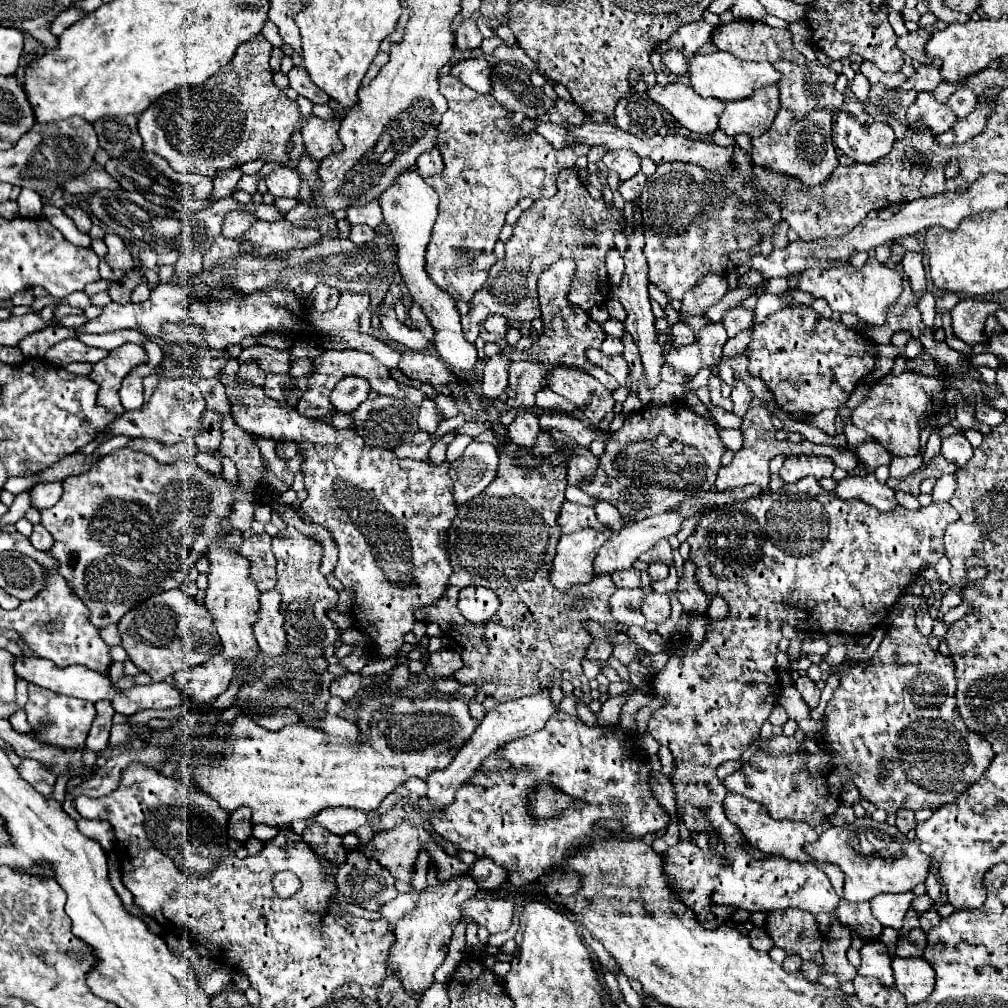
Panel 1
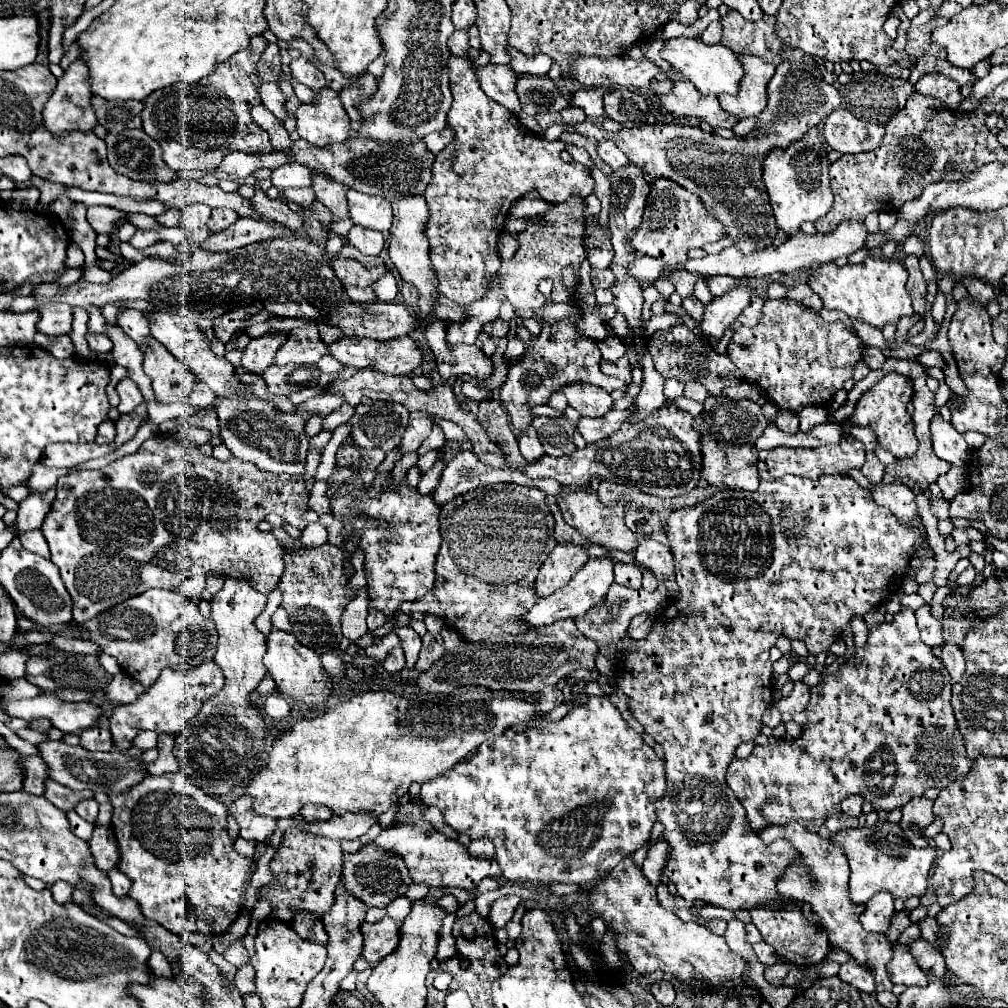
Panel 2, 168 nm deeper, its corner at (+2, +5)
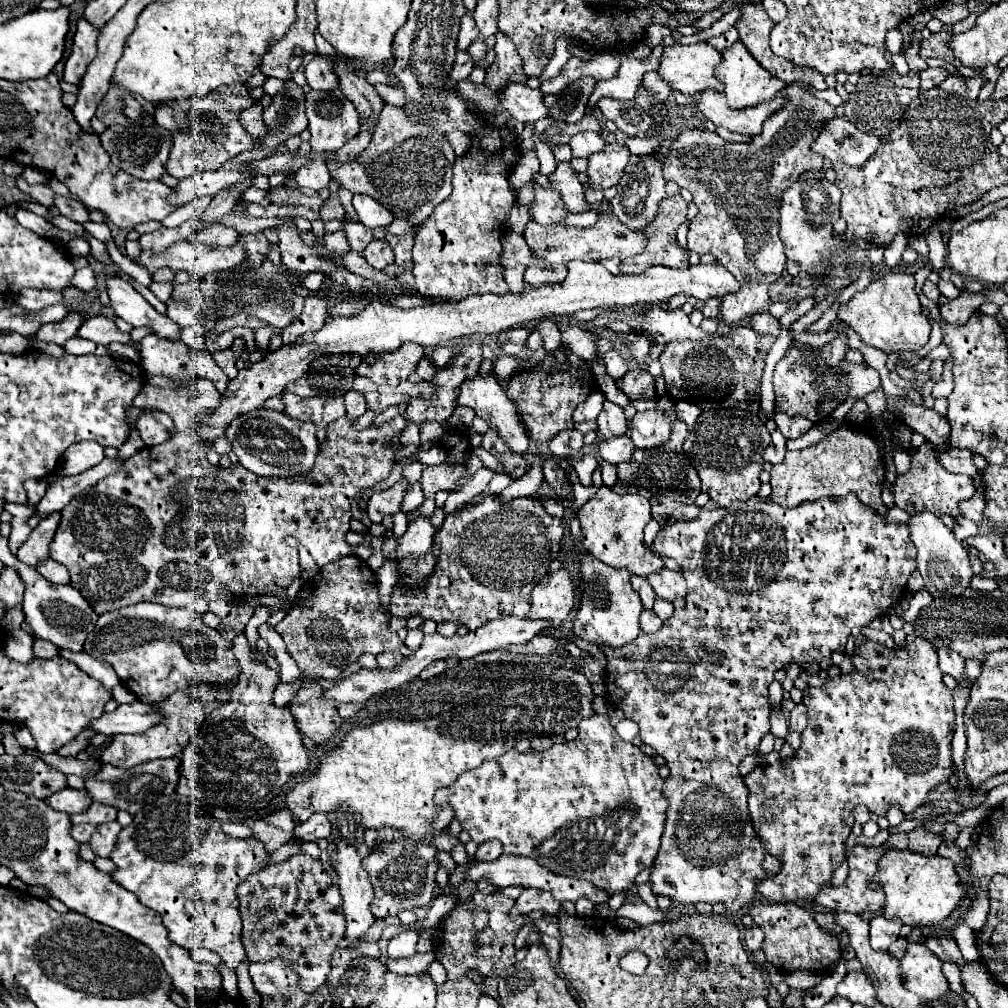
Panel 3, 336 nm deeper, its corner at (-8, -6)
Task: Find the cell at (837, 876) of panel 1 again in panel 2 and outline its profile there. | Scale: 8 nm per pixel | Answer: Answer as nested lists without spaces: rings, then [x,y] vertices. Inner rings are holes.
[[[800,823],[770,825],[770,827],[762,829],[758,835],[764,843],[772,843],[774,839],[786,839],[800,853],[800,859],[794,861],[794,865],[790,865],[790,869],[778,881],[778,891],[786,893],[786,897],[790,897],[792,901],[808,903],[812,907],[812,913],[816,913],[820,917],[820,925],[826,929],[826,933],[830,937],[830,945],[834,949],[842,949],[842,951],[850,953],[850,957],[854,957],[860,965],[866,965],[874,973],[876,991],[892,989],[894,983],[890,981],[890,977],[886,973],[886,963],[892,959],[890,941],[886,939],[886,935],[866,933],[862,929],[858,917],[860,917],[864,905],[856,905],[850,901],[850,891],[848,891],[850,869],[848,869],[848,861],[846,861],[846,855],[842,853],[842,849],[838,849],[838,845],[830,845],[830,841],[822,839],[818,833],[806,831]]]

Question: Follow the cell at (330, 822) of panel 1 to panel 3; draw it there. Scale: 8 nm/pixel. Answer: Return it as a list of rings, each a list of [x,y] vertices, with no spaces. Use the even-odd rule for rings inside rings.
[[[312,814],[306,822],[300,822],[294,828],[294,834],[302,840],[320,840],[320,838],[330,838],[332,824],[326,814]]]

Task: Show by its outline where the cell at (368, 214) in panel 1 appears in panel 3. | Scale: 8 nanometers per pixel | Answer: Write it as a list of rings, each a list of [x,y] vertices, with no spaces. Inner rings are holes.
[[[354,196],[354,210],[358,214],[358,220],[366,226],[366,228],[378,228],[378,226],[388,226],[392,224],[394,216],[392,212],[388,212],[382,204],[376,204],[376,200],[372,200],[370,196]]]

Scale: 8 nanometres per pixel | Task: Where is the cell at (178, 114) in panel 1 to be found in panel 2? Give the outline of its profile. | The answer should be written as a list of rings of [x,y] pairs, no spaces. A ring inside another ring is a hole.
[[[256,35],[246,49],[226,59],[216,67],[212,75],[200,79],[198,83],[176,83],[146,97],[142,111],[144,131],[158,141],[168,167],[172,167],[174,171],[212,171],[220,165],[226,153],[272,151],[268,135],[250,117],[250,109],[254,105],[260,105],[258,87],[262,81],[256,75],[256,63],[264,47],[266,39],[262,35]]]

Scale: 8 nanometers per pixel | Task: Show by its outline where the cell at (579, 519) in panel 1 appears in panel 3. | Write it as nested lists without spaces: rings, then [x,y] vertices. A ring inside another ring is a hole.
[[[602,486],[578,512],[576,518],[582,526],[580,544],[588,554],[602,560],[614,568],[628,568],[630,574],[648,576],[658,572],[664,562],[644,548],[644,526],[650,522],[650,502],[640,494],[616,494],[614,490]]]

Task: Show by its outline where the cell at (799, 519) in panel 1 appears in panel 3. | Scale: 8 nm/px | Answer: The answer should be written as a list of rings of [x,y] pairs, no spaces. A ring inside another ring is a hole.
[[[848,494],[846,498],[822,498],[822,500],[806,500],[798,504],[796,508],[786,508],[772,498],[750,498],[748,502],[736,502],[728,508],[718,508],[712,500],[702,508],[698,518],[676,522],[668,528],[662,528],[654,540],[654,548],[662,556],[674,558],[682,566],[682,574],[688,582],[688,594],[686,594],[686,606],[682,610],[674,610],[674,614],[664,622],[664,626],[654,634],[644,634],[632,642],[620,648],[620,652],[612,652],[612,648],[602,648],[608,656],[608,700],[610,704],[618,706],[628,720],[636,722],[640,726],[640,738],[644,744],[656,748],[656,752],[666,760],[670,766],[670,778],[664,786],[664,798],[668,802],[666,812],[666,828],[662,834],[662,848],[654,860],[654,868],[650,874],[652,890],[654,894],[670,896],[678,904],[724,904],[730,914],[740,912],[742,908],[750,906],[758,894],[758,882],[766,878],[774,878],[782,862],[776,860],[776,856],[770,856],[762,842],[758,840],[750,814],[748,814],[748,788],[744,786],[738,764],[748,754],[758,754],[758,744],[764,734],[770,732],[770,702],[768,702],[768,686],[774,682],[774,672],[778,668],[796,663],[802,667],[810,662],[820,664],[822,660],[828,660],[832,652],[844,652],[846,638],[852,634],[852,628],[862,628],[870,624],[874,618],[884,616],[890,612],[890,608],[900,602],[900,598],[906,592],[906,582],[910,574],[916,570],[914,562],[914,544],[908,536],[908,526],[902,522],[892,522],[888,518],[882,518],[872,510],[870,506],[862,504],[856,494]]]

